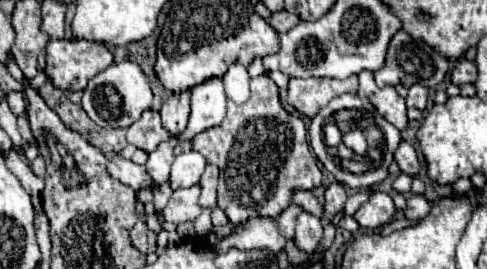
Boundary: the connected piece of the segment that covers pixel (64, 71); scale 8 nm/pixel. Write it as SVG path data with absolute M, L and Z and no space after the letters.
M50 40L46 76L60 90L84 90L88 80L112 64L112 52L88 40Z

